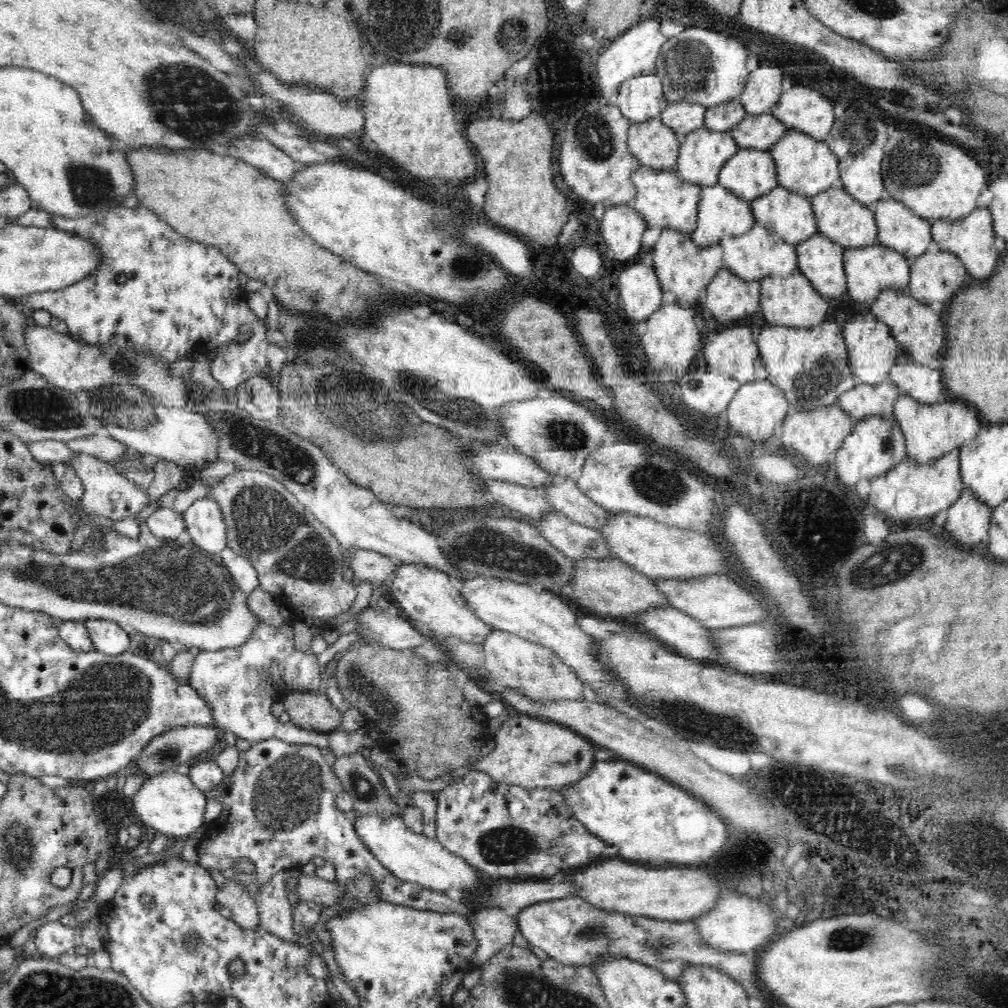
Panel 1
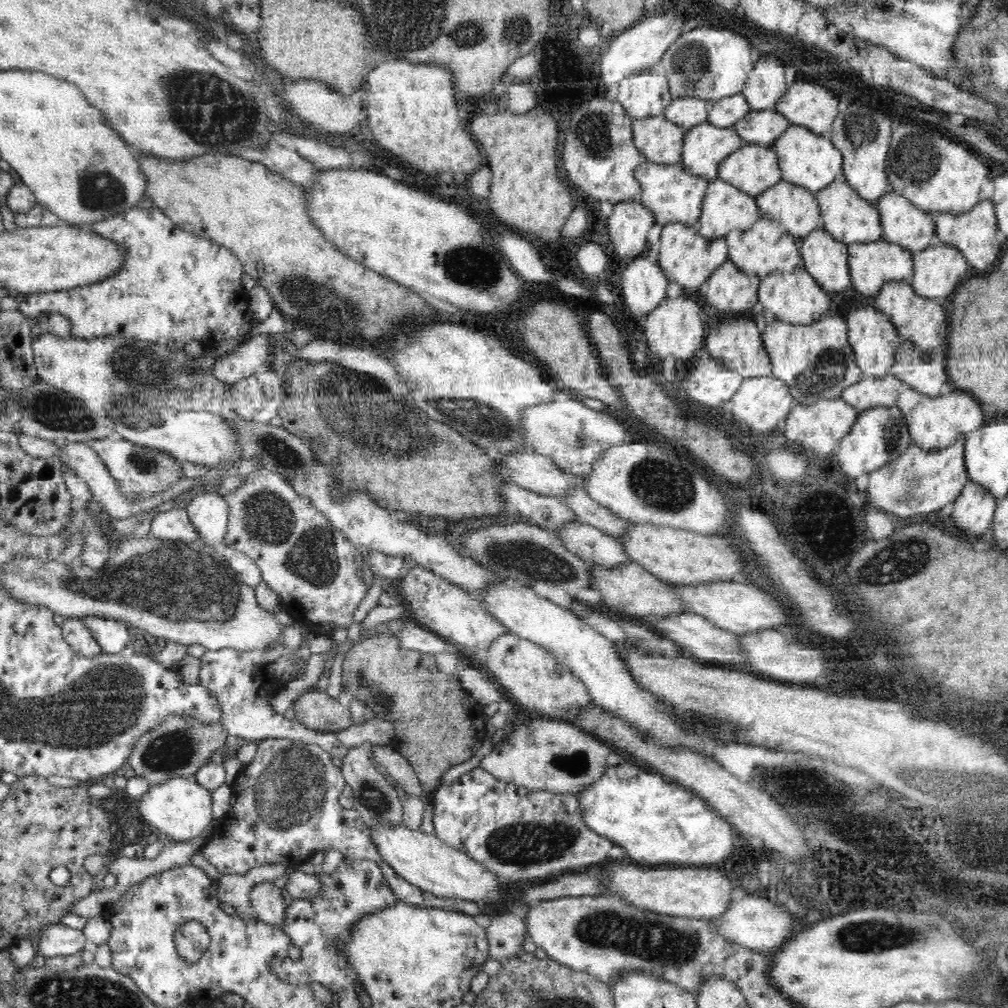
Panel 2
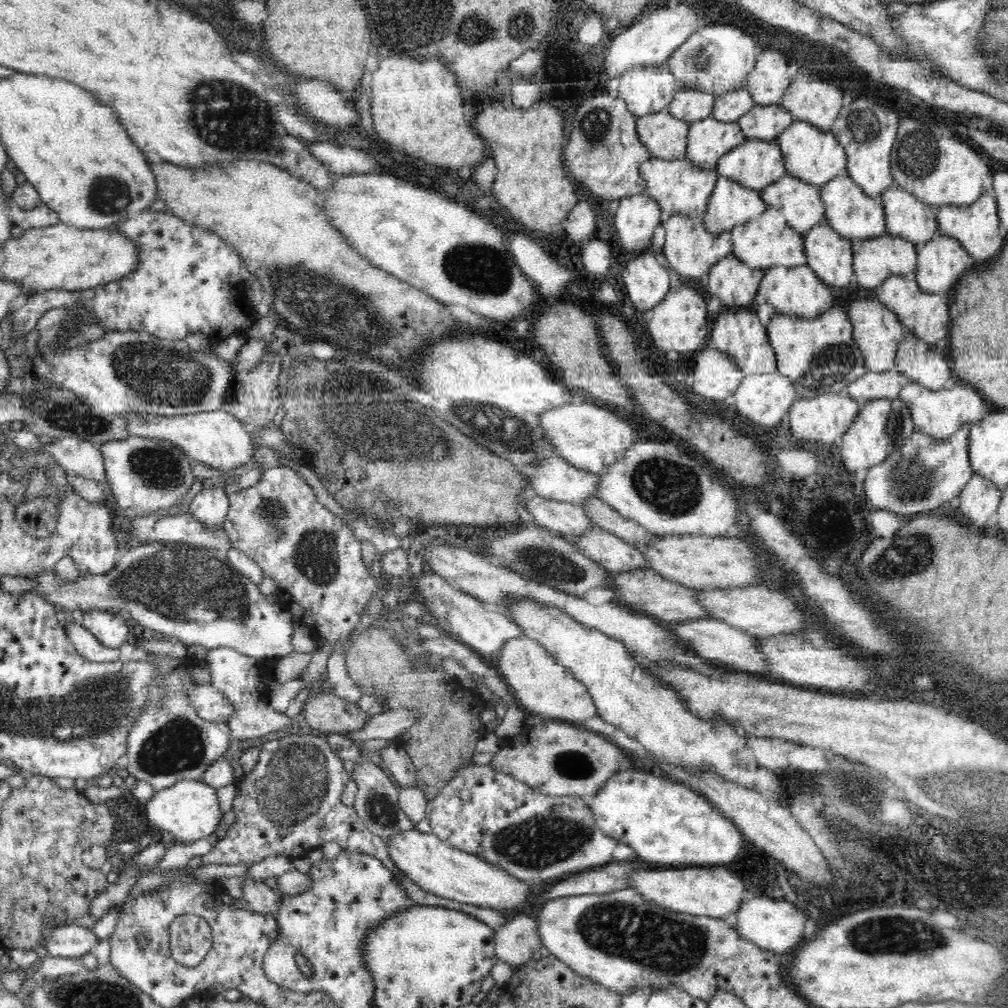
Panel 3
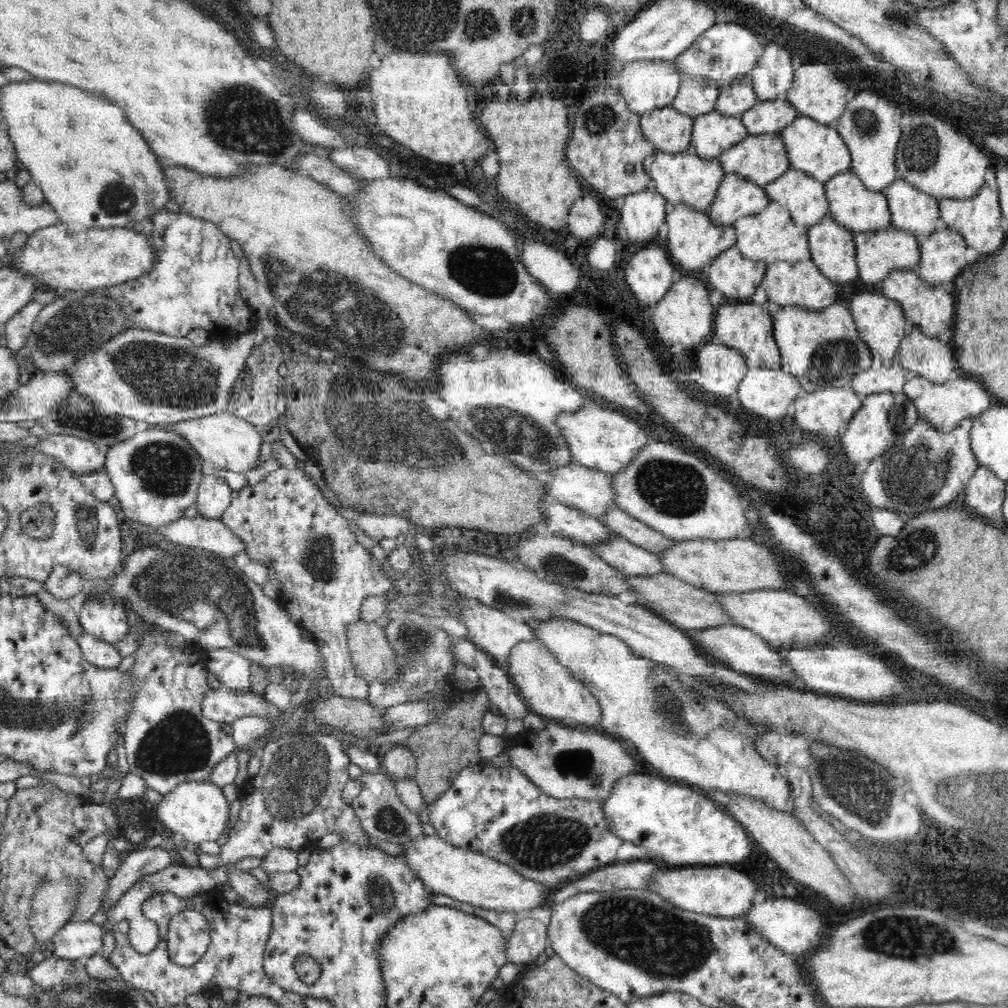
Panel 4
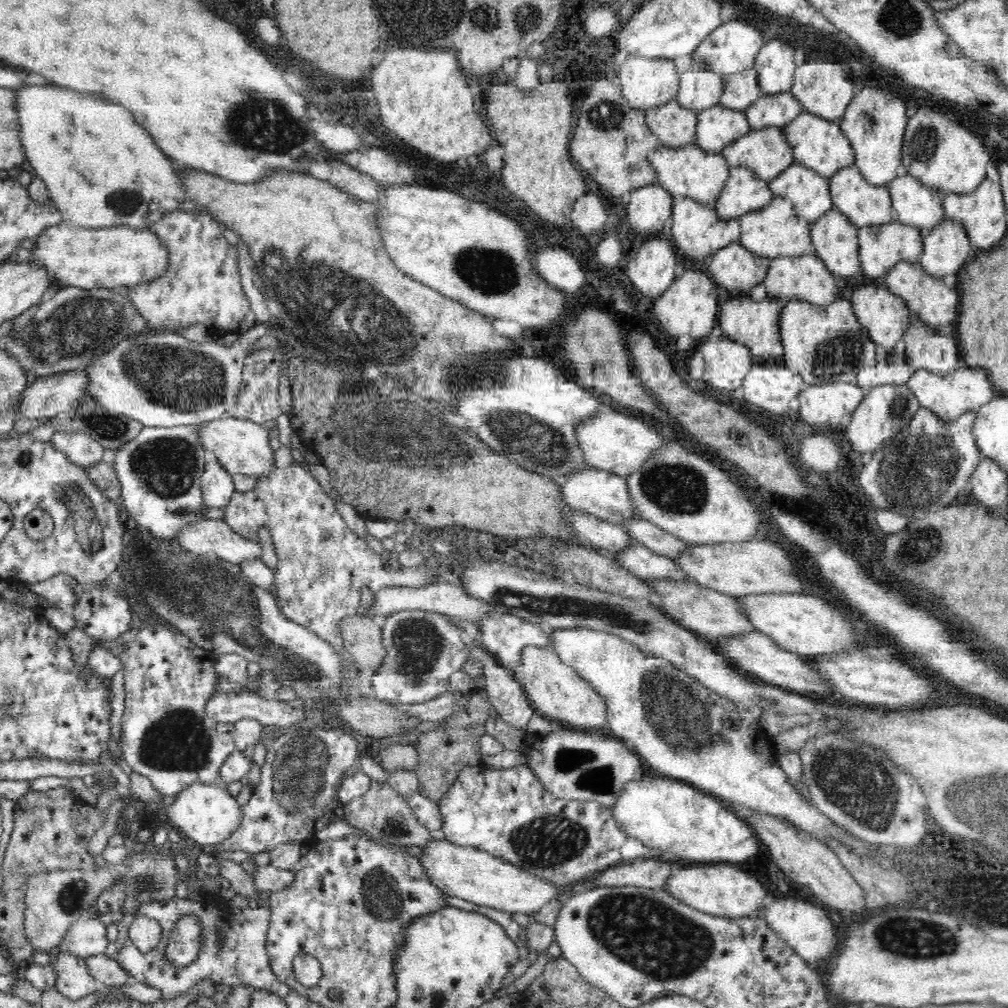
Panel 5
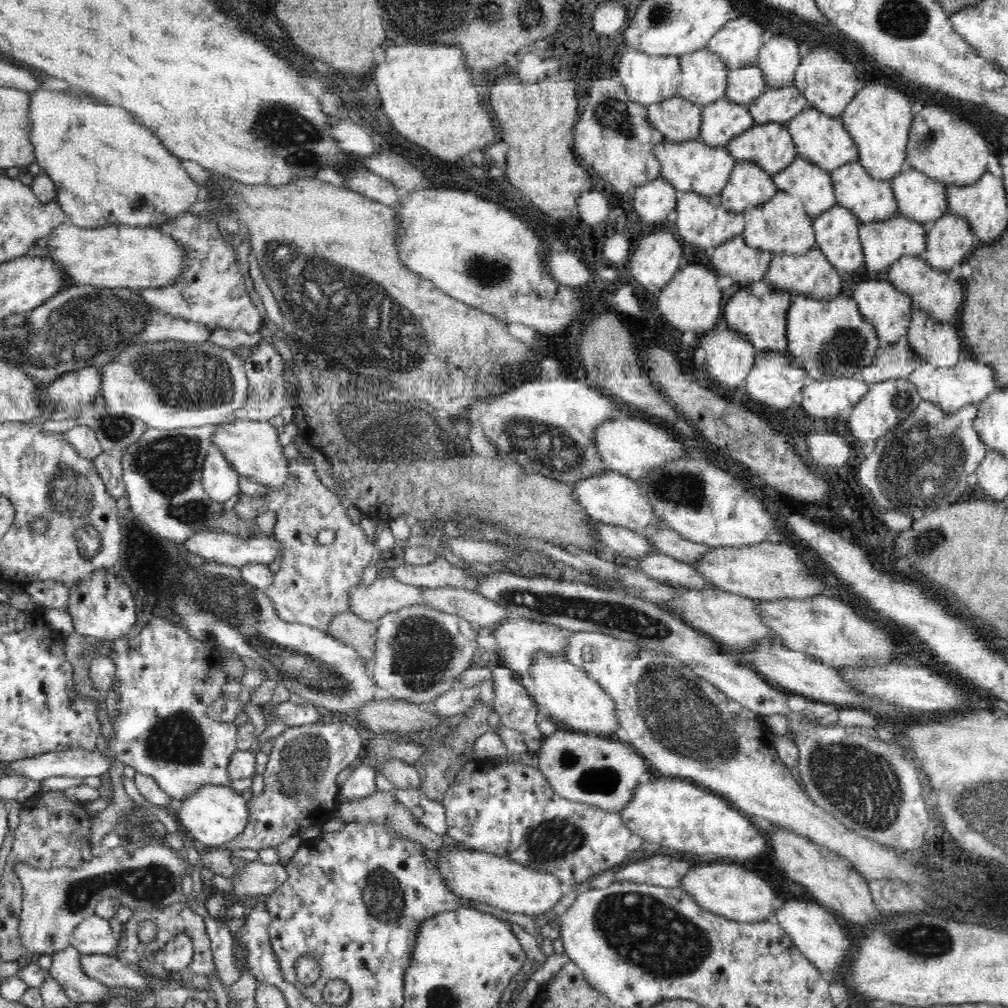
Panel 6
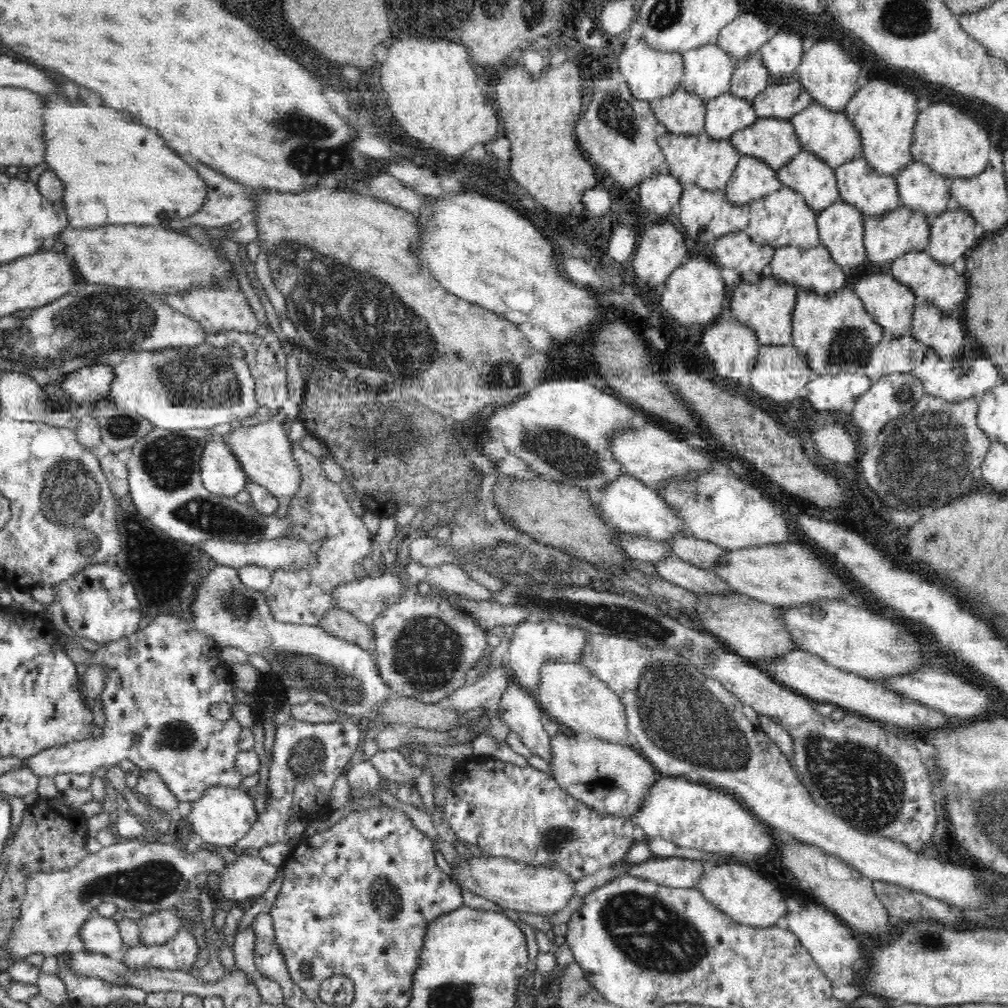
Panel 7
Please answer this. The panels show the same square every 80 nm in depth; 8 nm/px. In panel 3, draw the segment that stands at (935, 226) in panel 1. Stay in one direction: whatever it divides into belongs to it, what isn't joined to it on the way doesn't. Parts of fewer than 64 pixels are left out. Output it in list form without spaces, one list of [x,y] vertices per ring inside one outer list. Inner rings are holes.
[[[983,191],[982,194],[970,204],[940,205],[938,209],[938,233],[952,235],[960,240],[964,249],[974,258],[976,265],[987,262],[990,256],[1000,252],[1004,246],[1004,238],[1000,236],[1000,215],[995,194]]]

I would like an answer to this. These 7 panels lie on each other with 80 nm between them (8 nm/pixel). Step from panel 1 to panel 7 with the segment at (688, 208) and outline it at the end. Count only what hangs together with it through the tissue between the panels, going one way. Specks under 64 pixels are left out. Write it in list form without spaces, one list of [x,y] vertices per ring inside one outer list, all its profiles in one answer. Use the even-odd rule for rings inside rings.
[[[705,131],[700,134],[666,133],[659,137],[659,144],[666,159],[664,170],[674,174],[685,188],[696,184],[704,189],[724,189],[741,157],[730,137],[716,139]]]

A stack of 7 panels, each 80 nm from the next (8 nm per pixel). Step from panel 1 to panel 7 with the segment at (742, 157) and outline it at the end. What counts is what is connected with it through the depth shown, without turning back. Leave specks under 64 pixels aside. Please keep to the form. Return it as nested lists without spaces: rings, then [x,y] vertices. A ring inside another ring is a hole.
[[[758,118],[752,126],[734,132],[731,139],[740,156],[760,157],[776,171],[802,150],[795,127],[788,118]]]

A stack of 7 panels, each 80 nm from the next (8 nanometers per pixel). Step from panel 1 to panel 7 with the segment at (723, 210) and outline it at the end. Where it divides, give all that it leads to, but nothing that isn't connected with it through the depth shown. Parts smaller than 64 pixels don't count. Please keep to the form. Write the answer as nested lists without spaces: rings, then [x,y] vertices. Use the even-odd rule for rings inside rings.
[[[742,155],[734,175],[731,176],[724,189],[732,203],[737,205],[749,204],[754,199],[776,192],[783,185],[782,181],[778,179],[778,175],[779,173],[771,168],[767,162],[763,162],[760,157]]]

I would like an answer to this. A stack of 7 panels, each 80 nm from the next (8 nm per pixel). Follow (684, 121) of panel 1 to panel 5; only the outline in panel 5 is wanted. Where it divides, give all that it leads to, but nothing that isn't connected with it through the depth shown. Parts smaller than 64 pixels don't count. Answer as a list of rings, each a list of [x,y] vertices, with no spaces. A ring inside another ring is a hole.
[[[692,57],[688,68],[679,76],[680,105],[697,112],[716,106],[724,93],[725,77],[710,69],[704,59]]]

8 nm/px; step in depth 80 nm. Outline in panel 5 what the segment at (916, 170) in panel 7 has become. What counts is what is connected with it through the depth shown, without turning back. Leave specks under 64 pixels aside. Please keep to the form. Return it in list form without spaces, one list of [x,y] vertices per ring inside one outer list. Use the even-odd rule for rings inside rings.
[[[903,172],[889,182],[894,220],[918,227],[923,236],[944,216],[944,192]]]

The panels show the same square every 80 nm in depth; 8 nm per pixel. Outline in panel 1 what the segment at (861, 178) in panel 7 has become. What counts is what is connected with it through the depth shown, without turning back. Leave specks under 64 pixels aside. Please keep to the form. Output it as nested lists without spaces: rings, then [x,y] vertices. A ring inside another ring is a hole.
[[[832,185],[820,194],[811,196],[814,215],[818,221],[818,232],[826,235],[831,241],[836,241],[843,248],[864,248],[877,245],[878,225],[872,206],[865,205],[862,201],[848,193],[846,187]]]

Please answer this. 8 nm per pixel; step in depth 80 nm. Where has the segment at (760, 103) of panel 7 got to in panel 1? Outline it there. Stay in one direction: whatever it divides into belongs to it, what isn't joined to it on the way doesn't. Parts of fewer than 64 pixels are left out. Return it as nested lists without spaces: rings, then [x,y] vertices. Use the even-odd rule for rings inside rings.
[[[771,113],[746,116],[731,129],[738,148],[770,150],[787,132],[787,126]]]

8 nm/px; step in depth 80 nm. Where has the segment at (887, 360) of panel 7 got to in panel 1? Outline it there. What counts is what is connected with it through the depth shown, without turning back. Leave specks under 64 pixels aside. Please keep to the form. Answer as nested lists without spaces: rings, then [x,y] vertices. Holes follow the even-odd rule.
[[[889,376],[878,384],[858,383],[839,396],[838,404],[859,421],[874,413],[889,415],[900,394],[900,387]]]

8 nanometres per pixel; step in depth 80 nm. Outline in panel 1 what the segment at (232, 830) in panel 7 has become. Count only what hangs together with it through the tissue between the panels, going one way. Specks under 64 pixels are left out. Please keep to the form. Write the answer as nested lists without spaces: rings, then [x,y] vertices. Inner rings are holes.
[[[164,772],[159,776],[146,778],[138,792],[132,797],[132,806],[148,826],[158,834],[187,840],[200,826],[205,824],[204,814],[208,804],[205,791],[196,787],[188,775]]]

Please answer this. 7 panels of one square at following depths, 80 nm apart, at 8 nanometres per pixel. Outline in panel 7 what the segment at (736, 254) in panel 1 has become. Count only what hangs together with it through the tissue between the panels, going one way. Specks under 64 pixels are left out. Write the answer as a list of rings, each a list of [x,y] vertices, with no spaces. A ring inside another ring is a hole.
[[[782,185],[776,192],[749,202],[750,220],[747,228],[748,235],[757,244],[768,244],[774,248],[782,246],[801,246],[812,248],[820,242],[820,229],[818,229],[818,215],[804,198],[804,193]]]

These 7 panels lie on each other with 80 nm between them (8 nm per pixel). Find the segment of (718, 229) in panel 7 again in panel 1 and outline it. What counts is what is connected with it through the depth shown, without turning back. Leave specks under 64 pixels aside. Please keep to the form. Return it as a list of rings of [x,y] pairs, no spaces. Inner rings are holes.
[[[672,227],[662,229],[653,255],[653,264],[664,292],[672,292],[676,298],[675,302],[690,307],[698,302],[700,293],[705,290],[712,277],[724,267],[723,246],[718,243],[703,248],[694,241],[692,233],[672,229]]]

